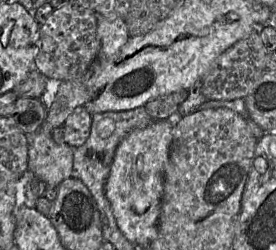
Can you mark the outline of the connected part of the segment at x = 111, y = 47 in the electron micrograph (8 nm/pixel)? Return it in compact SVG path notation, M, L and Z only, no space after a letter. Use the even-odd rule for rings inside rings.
M98 16L97 34L100 39L98 61L113 57L130 38L124 18Z

